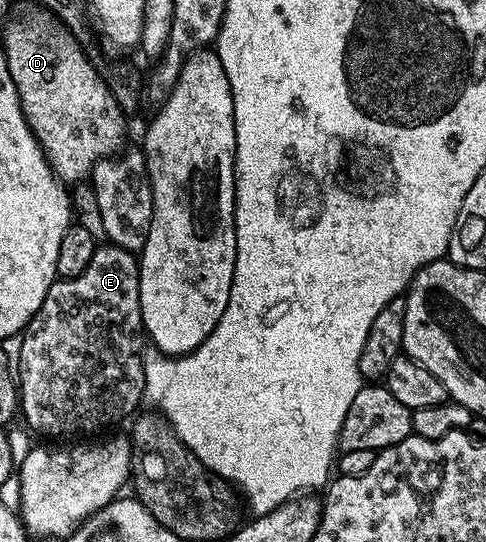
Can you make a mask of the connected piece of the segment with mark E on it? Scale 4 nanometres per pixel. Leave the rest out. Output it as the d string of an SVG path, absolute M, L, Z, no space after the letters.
M99 244L96 245L95 251L93 252L93 260L89 260L89 268L85 268L85 272L81 272L76 276L76 278L69 278L66 280L57 280L49 288L49 292L45 296L45 300L41 304L41 308L36 312L35 317L31 319L31 322L27 326L26 330L23 331L21 335L21 341L23 343L19 346L19 366L17 362L17 378L18 386L17 393L19 396L19 406L21 407L21 418L28 422L35 430L40 430L43 434L48 434L51 438L59 438L55 440L71 440L74 434L87 434L83 436L91 436L94 430L103 430L106 426L111 426L114 422L119 422L122 418L130 419L132 415L140 409L139 401L142 403L144 401L145 395L143 389L145 388L145 372L143 371L143 355L145 353L145 331L143 329L143 321L141 320L141 304L139 303L139 263L137 261L136 255L130 250L123 250L119 246L113 246L110 244Z

